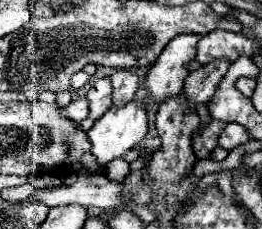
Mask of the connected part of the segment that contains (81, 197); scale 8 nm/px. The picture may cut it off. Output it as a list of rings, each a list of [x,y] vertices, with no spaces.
[[[81,173],[77,183],[53,189],[35,189],[37,201],[45,203],[47,207],[59,205],[83,205],[83,207],[99,207],[109,209],[123,203],[123,183],[113,183],[105,175],[99,173]]]

